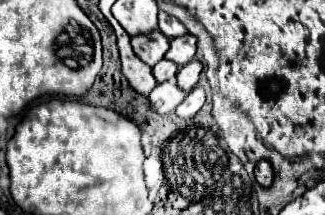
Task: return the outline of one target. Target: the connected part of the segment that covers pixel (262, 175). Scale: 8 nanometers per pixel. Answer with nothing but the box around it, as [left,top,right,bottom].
[254,160,274,188]

